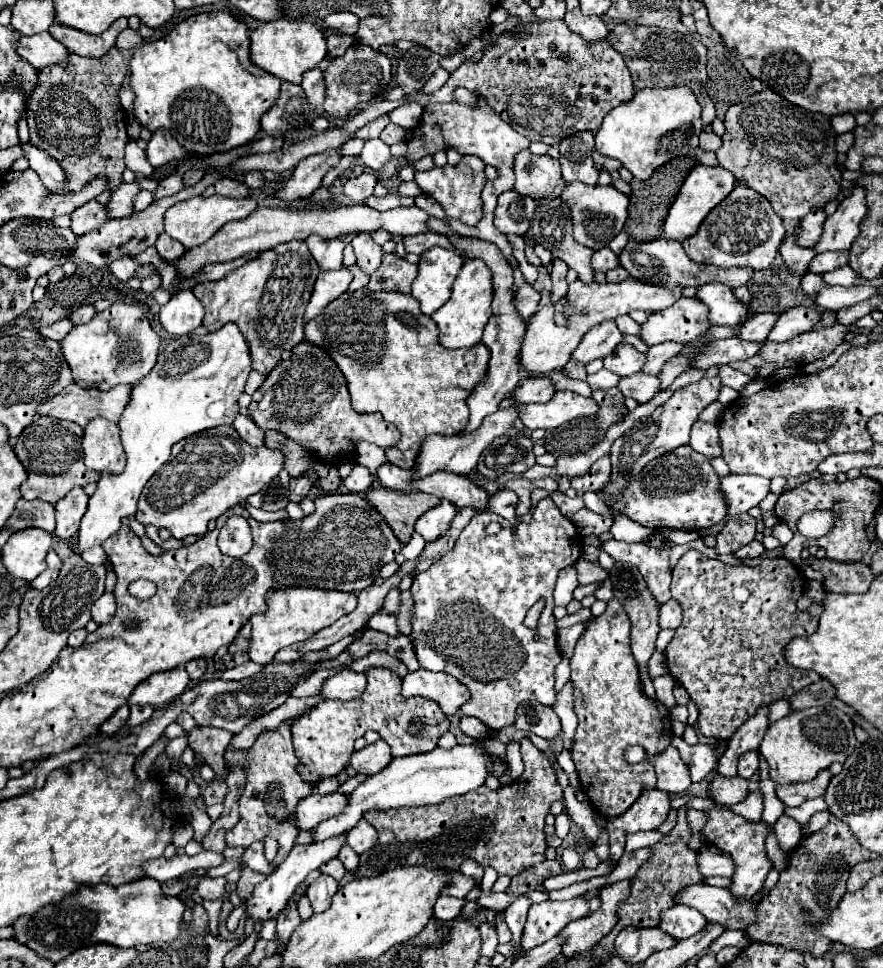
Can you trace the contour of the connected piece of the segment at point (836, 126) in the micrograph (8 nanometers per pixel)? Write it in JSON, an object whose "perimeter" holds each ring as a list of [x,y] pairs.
{"perimeter":[[[851,113],[833,115],[833,117],[831,117],[831,125],[833,125],[833,131],[835,131],[837,135],[841,135],[841,133],[847,133],[847,131],[851,131],[851,129],[855,127],[855,117],[853,117]]]}

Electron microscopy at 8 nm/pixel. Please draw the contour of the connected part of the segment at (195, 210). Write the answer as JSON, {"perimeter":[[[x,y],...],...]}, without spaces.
{"perimeter":[[[219,195],[193,197],[189,201],[181,201],[181,203],[175,203],[173,207],[169,207],[169,211],[165,213],[165,233],[171,235],[181,245],[185,245],[187,249],[197,247],[197,245],[205,243],[221,225],[225,225],[229,221],[245,219],[255,209],[257,209],[257,201],[253,197],[247,197],[247,199],[227,199],[227,197],[219,197]]]}

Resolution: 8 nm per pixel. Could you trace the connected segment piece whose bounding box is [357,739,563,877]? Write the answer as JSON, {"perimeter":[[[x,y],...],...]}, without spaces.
{"perimeter":[[[521,739],[519,744],[525,763],[519,781],[495,791],[481,785],[477,791],[455,795],[437,805],[367,811],[363,819],[377,829],[379,841],[359,857],[357,877],[373,877],[395,865],[435,865],[455,871],[467,859],[475,859],[481,867],[493,867],[499,875],[513,877],[517,873],[515,867],[531,867],[545,861],[545,817],[551,803],[563,799],[563,789],[553,769],[555,755],[545,755],[529,739]]]}

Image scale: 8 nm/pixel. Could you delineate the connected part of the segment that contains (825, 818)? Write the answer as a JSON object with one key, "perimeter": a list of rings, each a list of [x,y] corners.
{"perimeter":[[[827,809],[825,811],[819,811],[819,813],[815,813],[811,817],[811,821],[809,821],[811,833],[817,833],[821,827],[825,827],[825,823],[829,823],[829,811]]]}

